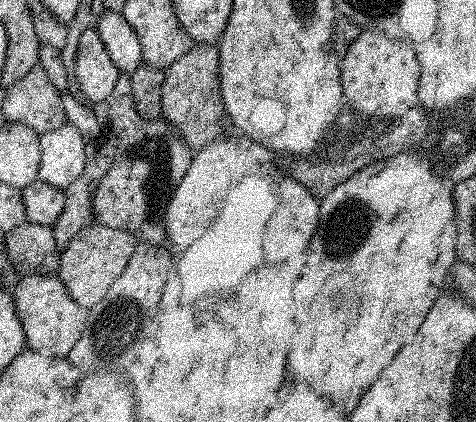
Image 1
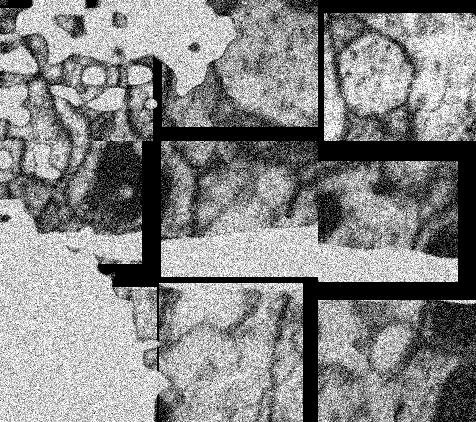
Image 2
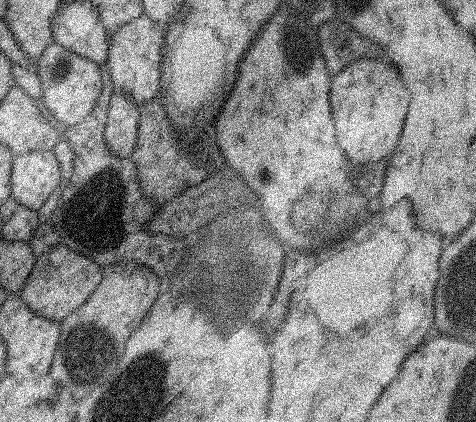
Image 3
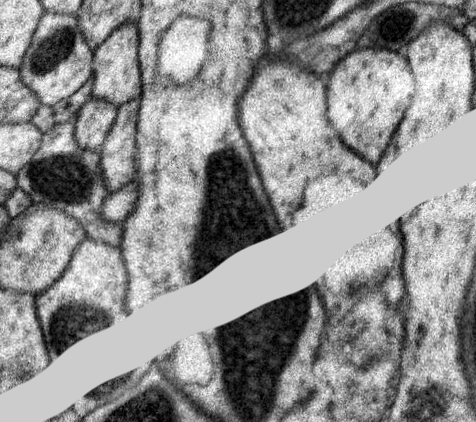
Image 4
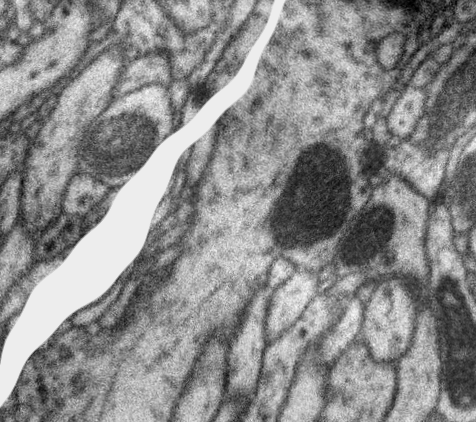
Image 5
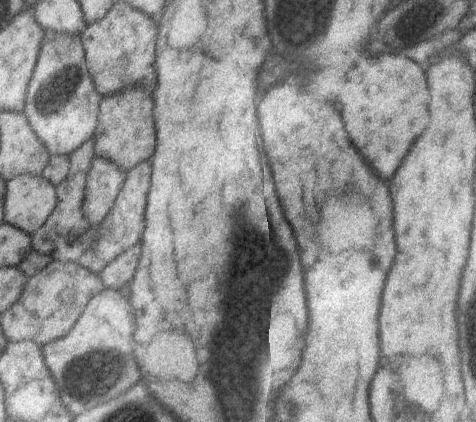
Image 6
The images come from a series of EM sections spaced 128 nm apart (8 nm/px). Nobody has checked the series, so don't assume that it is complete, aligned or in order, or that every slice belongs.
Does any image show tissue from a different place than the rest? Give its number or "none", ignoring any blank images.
5

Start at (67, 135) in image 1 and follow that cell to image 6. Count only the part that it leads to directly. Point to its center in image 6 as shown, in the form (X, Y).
(31, 200)

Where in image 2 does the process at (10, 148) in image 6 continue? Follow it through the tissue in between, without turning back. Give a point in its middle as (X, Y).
(35, 121)

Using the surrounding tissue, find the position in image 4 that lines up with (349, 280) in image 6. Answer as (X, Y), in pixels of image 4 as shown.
(365, 322)

